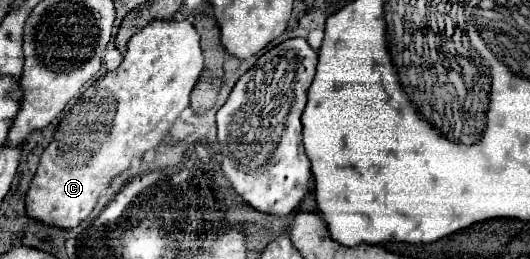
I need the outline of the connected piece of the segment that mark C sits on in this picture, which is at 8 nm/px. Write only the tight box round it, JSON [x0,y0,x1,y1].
[26,21,204,229]

